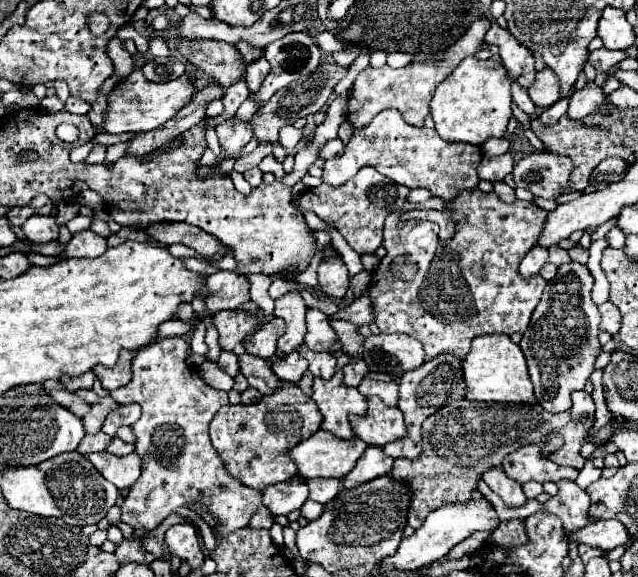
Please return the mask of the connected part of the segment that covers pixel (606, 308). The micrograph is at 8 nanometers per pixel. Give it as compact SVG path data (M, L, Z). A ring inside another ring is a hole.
M611 301L599 305L599 311L601 311L601 323L599 323L599 329L601 331L607 331L611 335L615 335L619 331L619 311L615 309L615 305Z

